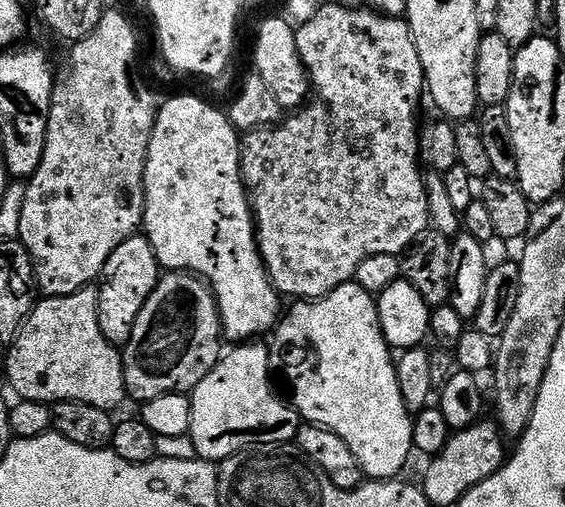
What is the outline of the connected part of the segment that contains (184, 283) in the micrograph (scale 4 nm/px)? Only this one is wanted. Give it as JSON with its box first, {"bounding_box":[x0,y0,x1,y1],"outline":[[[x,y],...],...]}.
{"bounding_box":[121,271,222,402],"outline":[[[163,271],[152,294],[148,294],[144,306],[140,306],[140,314],[136,314],[136,322],[132,322],[132,334],[128,334],[128,342],[121,349],[126,396],[135,402],[141,402],[169,392],[189,393],[190,389],[196,386],[196,382],[200,382],[200,378],[204,378],[204,374],[208,374],[208,370],[212,370],[212,366],[218,363],[218,340],[222,339],[218,307],[214,304],[210,285],[192,272]]]}

